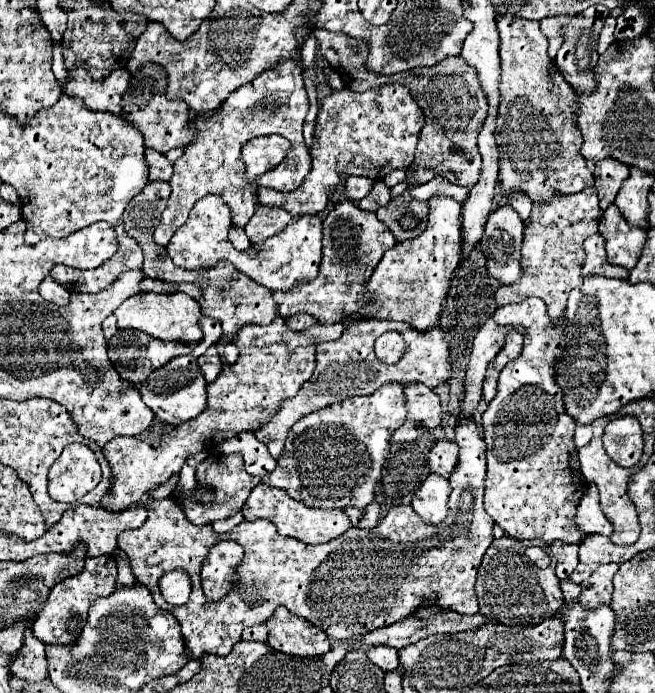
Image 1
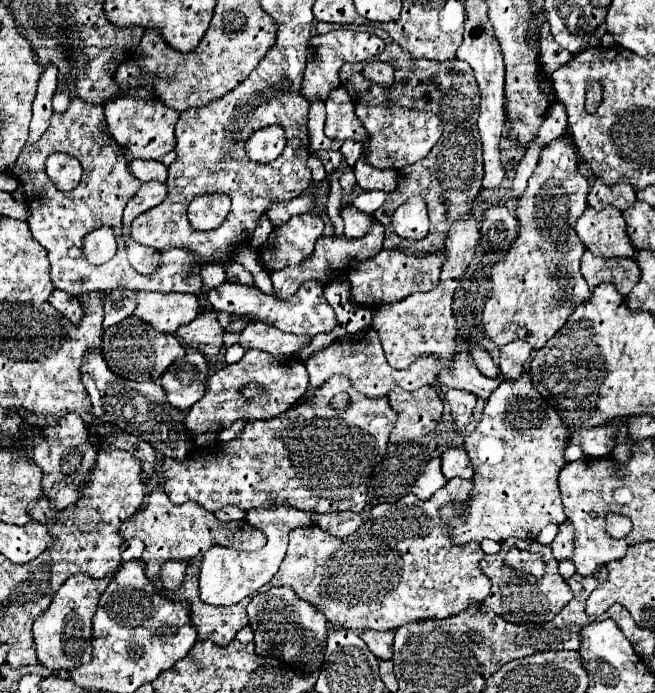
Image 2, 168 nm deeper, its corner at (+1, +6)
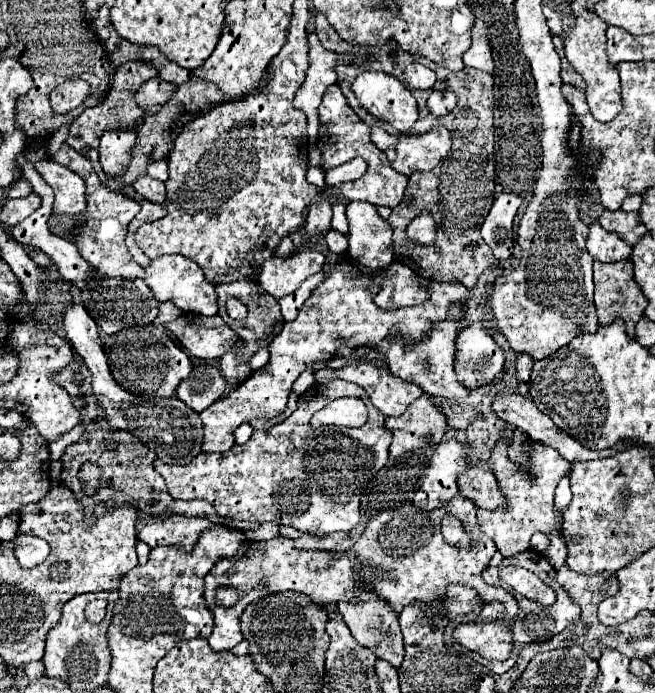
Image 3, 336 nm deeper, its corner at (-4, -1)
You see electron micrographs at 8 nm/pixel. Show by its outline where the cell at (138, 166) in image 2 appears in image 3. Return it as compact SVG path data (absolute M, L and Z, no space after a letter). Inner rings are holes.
M142 176L134 182L134 190L144 200L150 200L154 204L164 202L164 182L160 182L160 180L154 180L150 176Z

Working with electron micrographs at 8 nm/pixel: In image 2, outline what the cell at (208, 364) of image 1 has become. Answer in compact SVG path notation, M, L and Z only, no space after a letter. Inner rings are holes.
M215 311L199 313L189 325L179 327L179 337L189 347L203 353L209 361L221 353L223 347L223 327L217 323Z

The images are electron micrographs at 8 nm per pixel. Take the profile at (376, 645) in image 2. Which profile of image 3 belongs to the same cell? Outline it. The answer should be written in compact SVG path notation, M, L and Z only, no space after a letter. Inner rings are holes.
M354 590L354 594L346 594L346 600L338 602L338 612L360 646L372 650L376 658L390 662L394 668L400 668L404 658L404 638L400 632L398 614L394 614L394 610L390 610L386 602L382 602L378 594L374 594L374 590Z

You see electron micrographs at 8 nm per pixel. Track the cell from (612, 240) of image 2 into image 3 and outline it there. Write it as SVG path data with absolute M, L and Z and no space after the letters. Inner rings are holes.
M594 222L590 226L590 236L588 236L586 248L588 248L590 256L598 262L618 262L618 260L630 258L630 254L632 254L632 248L618 234L602 230L602 226L598 222Z

